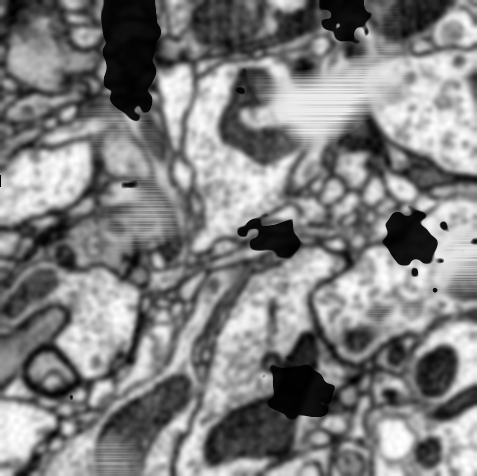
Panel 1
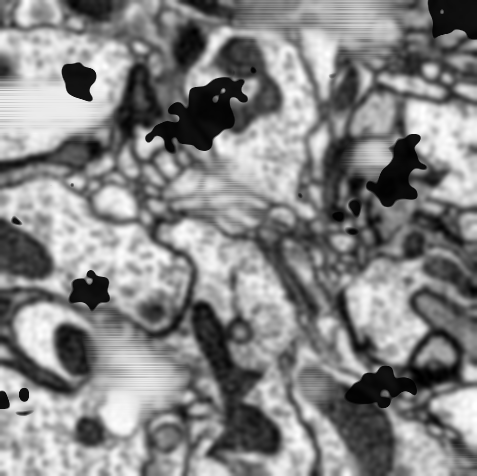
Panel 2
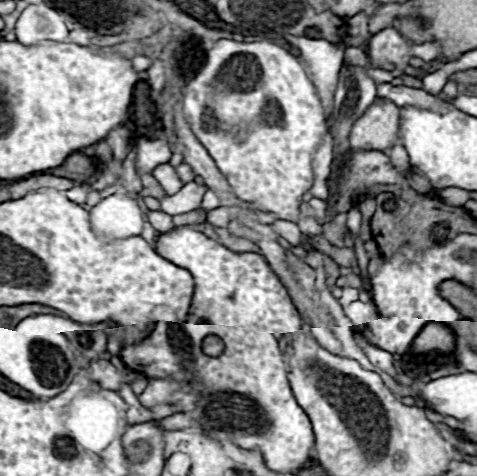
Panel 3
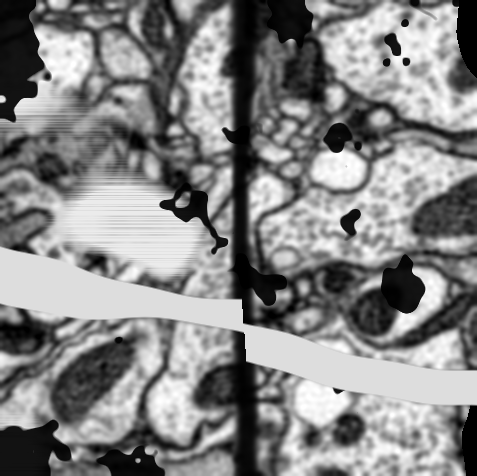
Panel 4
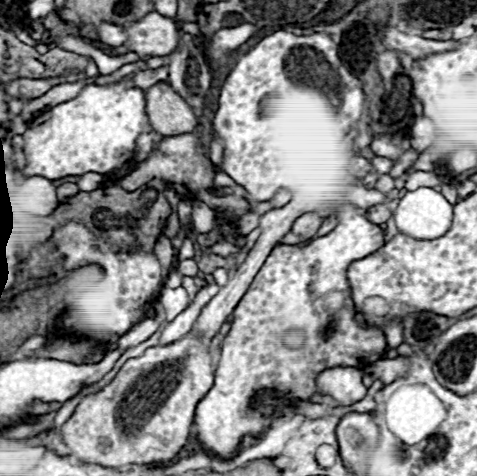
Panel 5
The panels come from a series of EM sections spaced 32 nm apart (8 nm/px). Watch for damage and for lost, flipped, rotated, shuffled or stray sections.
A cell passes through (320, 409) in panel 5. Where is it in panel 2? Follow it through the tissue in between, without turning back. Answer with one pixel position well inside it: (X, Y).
(201, 409)

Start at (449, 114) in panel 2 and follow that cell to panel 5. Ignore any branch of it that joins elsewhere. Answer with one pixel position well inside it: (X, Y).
(97, 132)

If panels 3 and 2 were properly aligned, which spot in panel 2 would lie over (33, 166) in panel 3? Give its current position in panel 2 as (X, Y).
(31, 152)

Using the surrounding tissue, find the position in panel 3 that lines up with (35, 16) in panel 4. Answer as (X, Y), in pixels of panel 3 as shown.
(456, 96)

